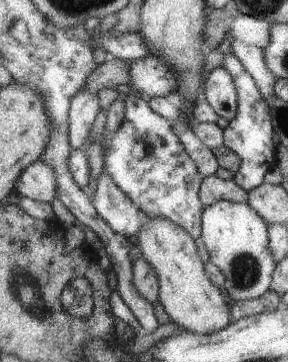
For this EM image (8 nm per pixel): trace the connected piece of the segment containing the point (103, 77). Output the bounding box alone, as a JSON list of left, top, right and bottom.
[88,58,131,92]

